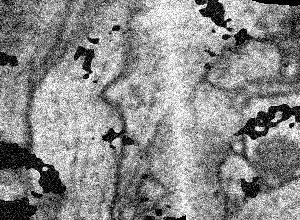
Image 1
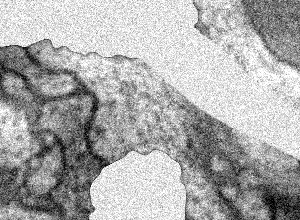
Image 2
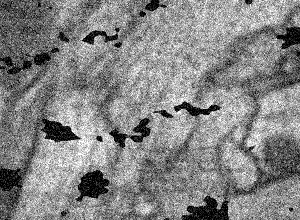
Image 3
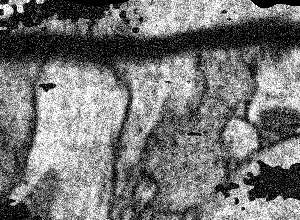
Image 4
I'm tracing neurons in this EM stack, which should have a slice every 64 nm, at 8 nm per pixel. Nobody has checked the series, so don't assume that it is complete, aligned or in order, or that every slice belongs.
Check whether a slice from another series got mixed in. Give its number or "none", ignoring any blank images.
none

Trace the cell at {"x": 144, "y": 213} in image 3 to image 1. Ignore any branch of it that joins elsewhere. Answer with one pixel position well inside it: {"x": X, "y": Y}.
{"x": 152, "y": 190}

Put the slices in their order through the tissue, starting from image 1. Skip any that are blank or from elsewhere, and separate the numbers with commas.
1, 4, 3, 2

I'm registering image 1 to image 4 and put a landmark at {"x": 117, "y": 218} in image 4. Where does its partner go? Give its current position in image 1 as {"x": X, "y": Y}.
{"x": 119, "y": 215}

